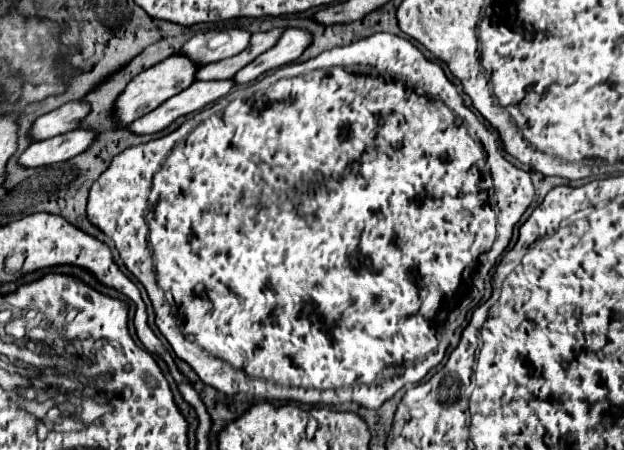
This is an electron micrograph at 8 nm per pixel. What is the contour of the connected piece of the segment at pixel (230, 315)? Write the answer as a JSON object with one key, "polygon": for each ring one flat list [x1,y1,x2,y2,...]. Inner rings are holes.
{"polygon":[[378,32,378,34,372,34,372,36,368,36,368,38,362,38,362,40,358,40,358,42,352,42,352,44,348,44,348,46,340,46,340,48,332,48,332,50,326,50,326,52,322,52,322,54,320,54,320,56,316,56,316,58,312,58,312,60,306,60,306,61,304,61,304,62,298,62,298,63,294,63,294,64,288,64,288,65,286,65,286,66,284,66,284,67,282,67,282,68,280,68,280,69,278,69,278,70,276,70,276,71,274,71,274,72,272,72,272,73,269,73,269,74,267,74,267,75,265,75,265,76,264,76,264,77,262,77,262,78,261,78,261,79,260,79,260,80,257,80,257,81,256,81,256,82,255,82,255,83,253,83,253,84,252,84,252,86,248,86,248,88,236,88,236,90,234,90,234,92,230,92,230,94,228,94,228,96,224,96,224,98,220,98,220,100,218,100,218,102,216,102,216,104,212,104,212,106,210,106,210,108,206,108,206,110,202,110,202,112,198,112,198,114,194,114,194,116,192,116,192,118,188,118,188,120,186,120,186,122,182,122,182,124,180,124,180,126,178,126,178,128,176,128,176,130,174,130,174,132,170,132,170,134,166,134,166,136,162,136,162,138,154,138,154,140,150,140,150,142,146,142,146,144,138,144,138,146,130,146,130,148,126,148,126,152,120,152,120,154,118,154,118,156,116,156,116,158,114,158,114,160,112,160,112,164,110,164,110,168,108,168,108,170,106,170,106,172,104,172,104,174,102,174,102,176,100,176,100,178,98,178,98,180,96,180,96,182,94,182,94,184,92,184,92,188,90,188,90,198,88,198,88,210,86,210,86,212,88,212,88,220,90,220,90,222,92,222,92,224,96,224,96,226,98,226,98,228,100,228,100,230,102,230,102,232,104,232,104,234,106,234,106,236,110,236,110,238,112,238,112,240,114,240,114,244,116,244,116,248,118,248,118,252,119,252,119,254,120,254,120,257,121,257,121,260,122,260,122,262,123,262,123,264,124,264,124,265,125,265,125,267,126,267,126,268,128,268,128,270,130,270,130,272,132,272,132,274,134,274,134,276,136,276,136,278,138,278,138,280,140,280,140,282,142,282,142,284,144,284,144,288,146,288,146,292,148,292,148,296,150,296,150,300,152,300,152,306,154,306,154,312,156,312,156,326,158,326,158,330,160,330,160,332,162,332,162,336,164,336,164,338,166,338,166,340,168,340,168,342,170,342,170,346,172,346,172,350,174,350,174,352,176,352,176,356,178,356,178,358,182,358,182,360,184,360,184,362,188,362,188,364,190,364,190,366,192,366,192,368,194,368,194,372,196,372,196,374,198,374,198,376,200,376,200,380,202,380,202,382,204,382,204,384,208,384,208,386,214,386,214,388,218,388,218,390,220,390,220,392,224,392,224,394,226,394,226,396,236,396,236,394,256,394,256,398,258,398,258,400,260,400,260,398,262,398,262,400,278,400,278,402,286,402,286,400,298,400,298,402,304,402,304,404,344,404,344,402,354,402,354,404,358,404,358,406,364,406,364,408,370,408,370,410,378,410,378,408,380,408,380,406,382,406,382,404,384,404,384,402,386,402,386,400,390,400,390,398,392,398,392,396,394,396,394,394,396,394,396,392,398,392,398,390,400,390,400,388,404,388,404,386,406,386,406,384,416,384,416,382,420,382,420,380,422,380,422,378,424,378,424,376,426,376,426,374,428,374,428,372,430,372,430,370,432,370,432,368,434,368,434,366,438,366,438,364,440,364,440,362,442,362,442,358,444,358,444,355,445,355,445,352,446,352,446,350,447,350,447,347,448,347,448,338,444,338,444,334,446,334,446,336,452,336,452,334,454,334,454,324,456,324,456,322,462,322,462,320,468,320,468,314,470,314,470,310,472,310,472,308,474,308,474,306,476,306,476,304,478,304,478,300,480,300,480,298,482,298,482,296,480,296,480,292,478,292,478,286,476,286,476,282,474,282,474,280,480,280,480,272,478,272,478,268,480,268,480,264,482,264,482,260,484,260,484,262,486,262,486,258,484,258,484,256,488,256,488,254,490,254,490,256,488,256,488,262,490,262,490,268,492,268,492,266,496,266,496,264,497,264,497,262,498,262,498,259,499,259,499,258,500,258,500,252,504,252,504,250,506,250,506,246,508,246,508,244,510,244,510,238,512,238,512,230,514,230,514,226,516,226,516,222,518,222,518,220,520,220,520,218,522,218,522,214,524,214,524,210,526,210,526,208,528,208,528,206,530,206,530,202,532,202,532,200,534,200,534,186,532,186,532,180,530,180,530,174,528,174,528,172,524,172,524,170,520,170,520,168,516,168,516,166,514,166,514,164,510,164,510,162,508,162,508,160,506,160,506,158,504,158,504,156,502,156,502,150,500,150,500,144,498,144,498,137,499,137,499,136,498,136,498,133,497,133,497,132,496,132,496,131,494,131,494,130,490,130,490,129,488,129,488,128,487,128,487,127,486,127,486,126,485,126,485,125,484,125,484,124,483,124,483,122,480,122,480,120,478,120,478,118,476,118,476,114,472,114,472,112,470,112,470,110,468,110,468,108,466,108,466,106,464,106,464,100,462,100,462,96,460,96,460,92,458,92,458,87,457,87,457,86,454,86,454,84,452,84,452,82,450,82,450,80,448,80,448,78,446,78,446,74,445,74,445,73,444,73,444,70,443,70,443,69,442,69,442,68,441,68,441,66,440,66,440,65,439,65,439,64,438,64,438,63,436,63,436,62,434,62,434,61,431,61,431,60,426,60,426,58,424,58,424,56,422,56,422,52,420,52,420,50,418,50,418,48,416,48,416,46,414,46,414,44,412,44,412,42,410,42,410,40,406,40,406,38,398,38,398,36,394,36,394,34,386,34,386,32],[470,122,472,122,472,130,476,130,476,138,472,138,472,136,470,136],[468,270,472,270,472,272,478,272,478,274,476,274,476,276,472,276,472,280,470,280,470,284,468,284,468,294,466,294,466,286,462,286,462,278,464,278,464,272,468,272]]}

